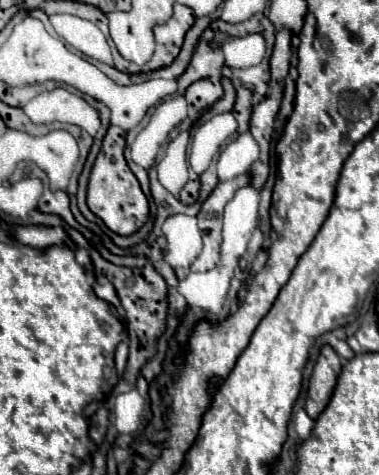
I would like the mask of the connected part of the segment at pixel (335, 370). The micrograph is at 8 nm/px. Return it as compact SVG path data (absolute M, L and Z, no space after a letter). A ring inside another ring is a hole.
M325 345L319 353L319 359L315 363L309 389L307 389L305 411L311 419L317 419L319 413L327 407L339 373L341 373L341 359L329 345Z

